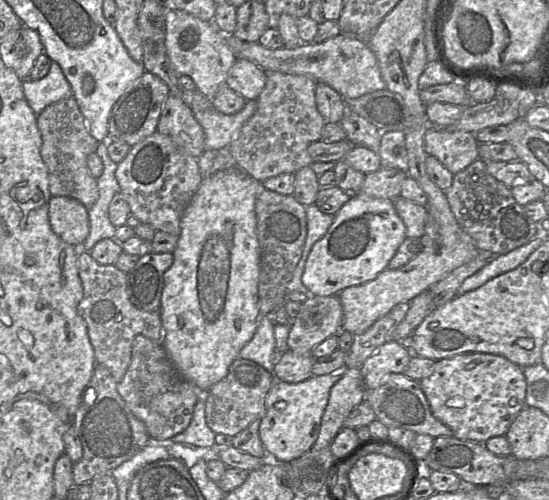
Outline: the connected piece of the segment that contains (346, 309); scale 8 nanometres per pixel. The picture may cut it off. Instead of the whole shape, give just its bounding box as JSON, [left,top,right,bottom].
[338,126,480,335]

